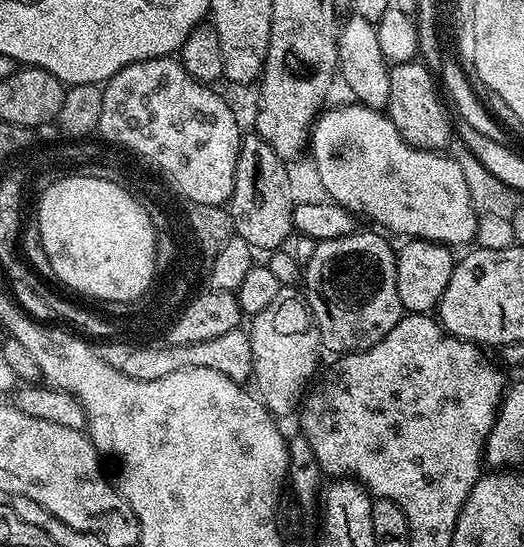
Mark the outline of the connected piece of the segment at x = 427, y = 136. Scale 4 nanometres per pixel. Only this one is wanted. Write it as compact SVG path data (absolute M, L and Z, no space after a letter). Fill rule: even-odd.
M408 60L402 64L394 64L389 70L391 94L387 105L387 115L392 120L395 130L407 143L417 148L444 149L445 143L451 140L451 120L437 97L439 84L434 76L417 60ZM437 83L437 84L436 84Z

